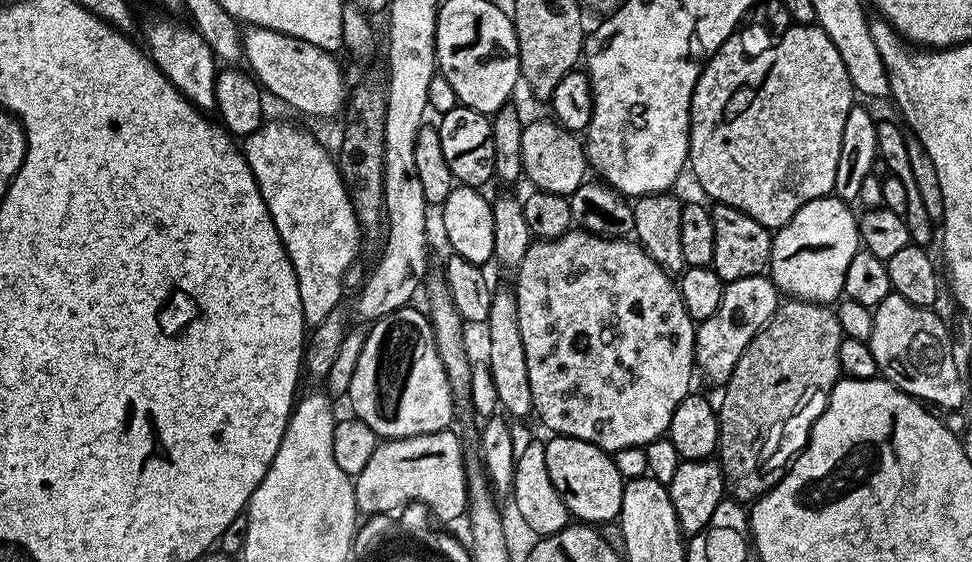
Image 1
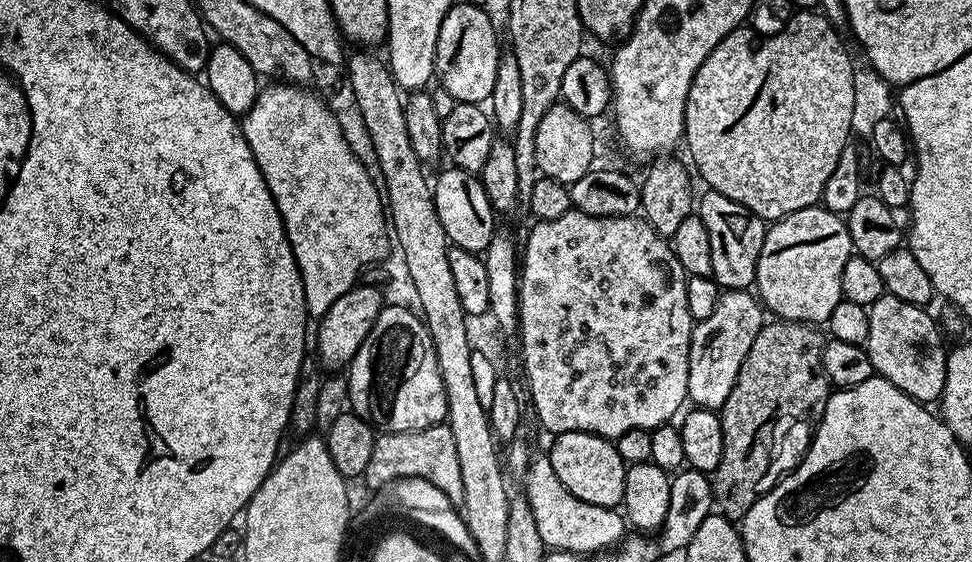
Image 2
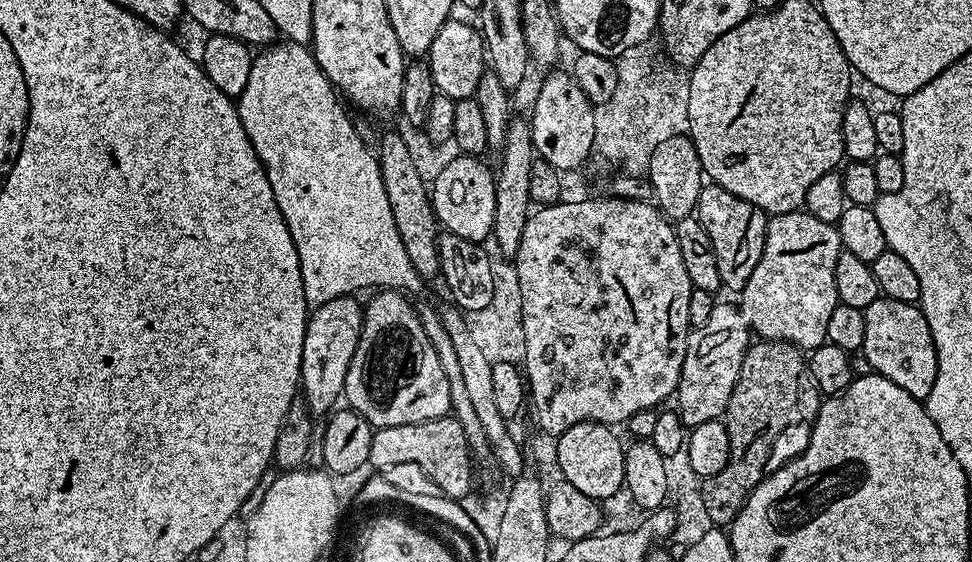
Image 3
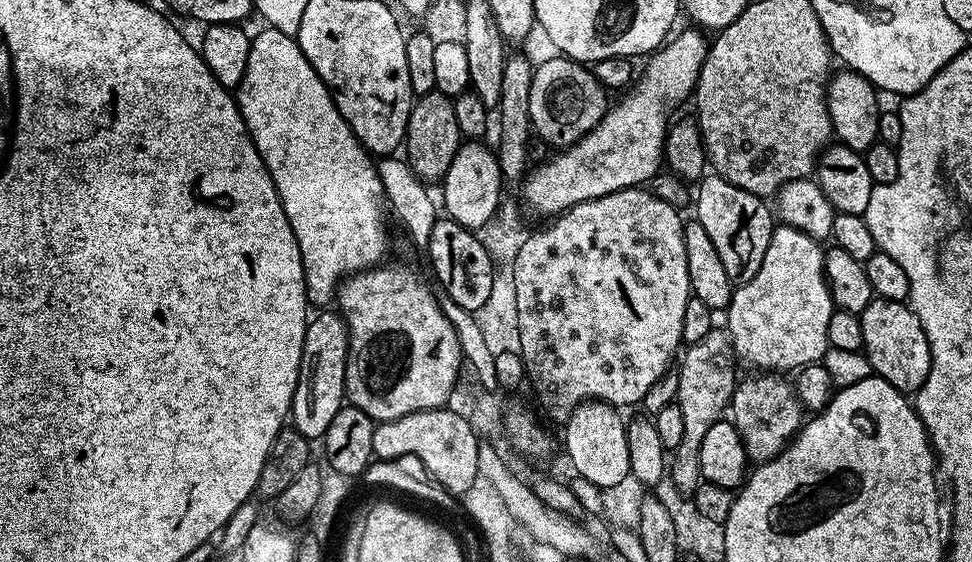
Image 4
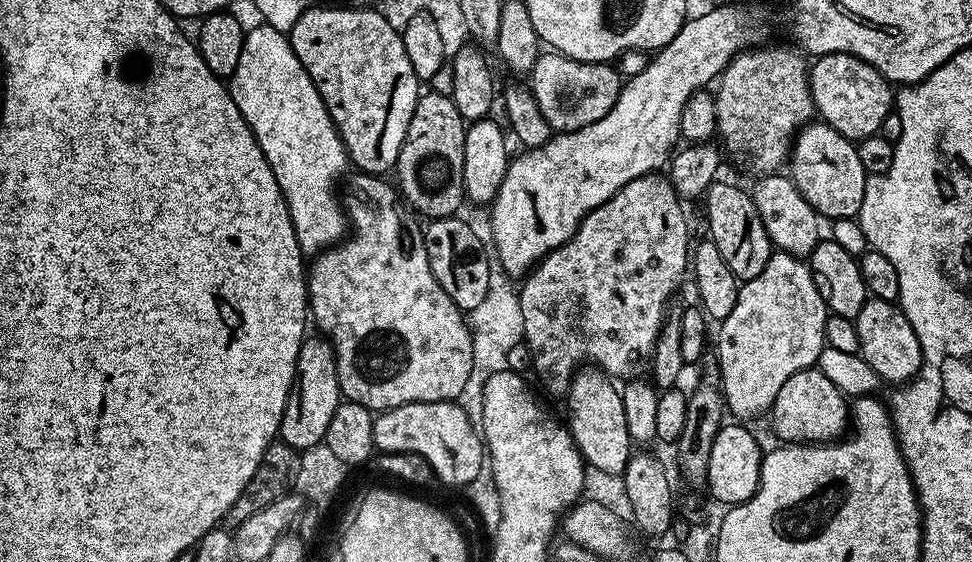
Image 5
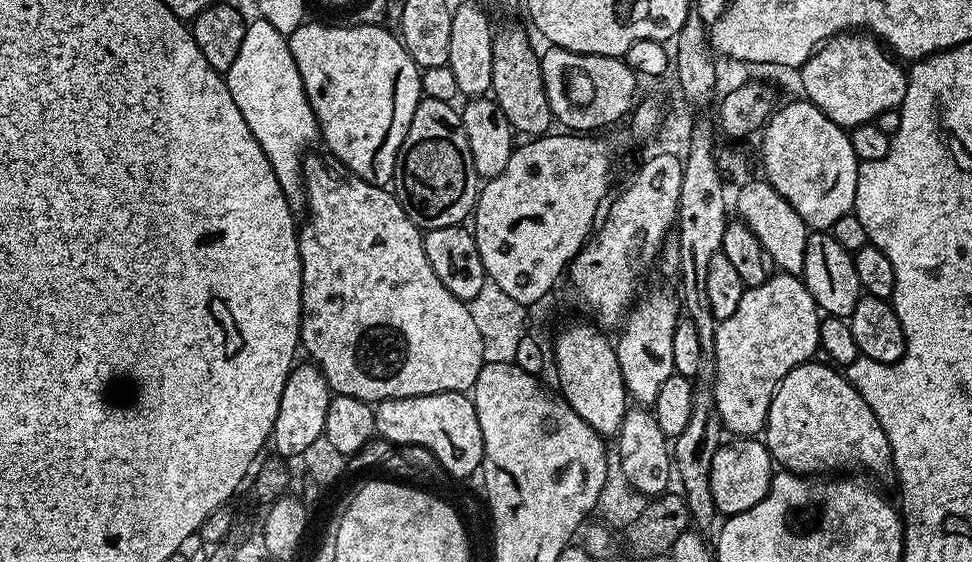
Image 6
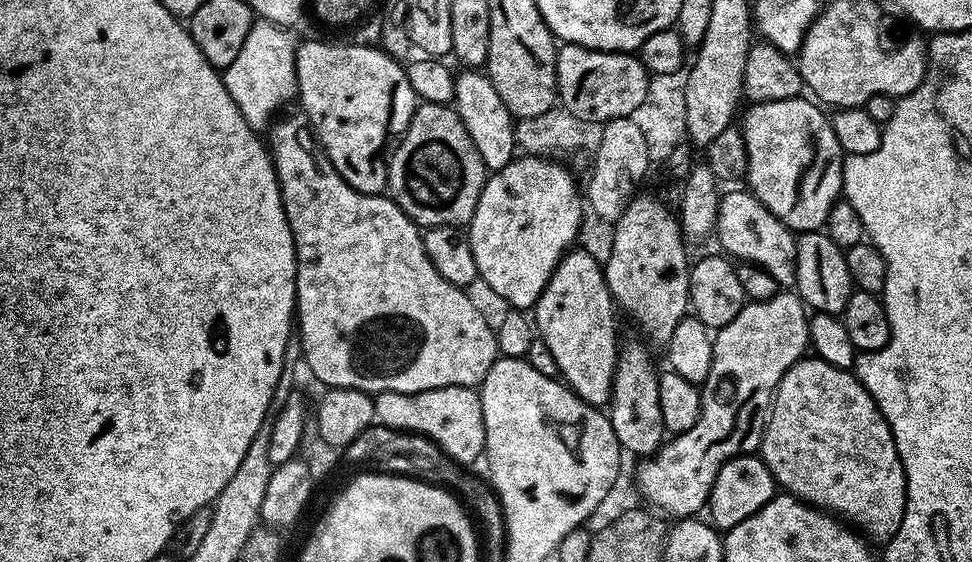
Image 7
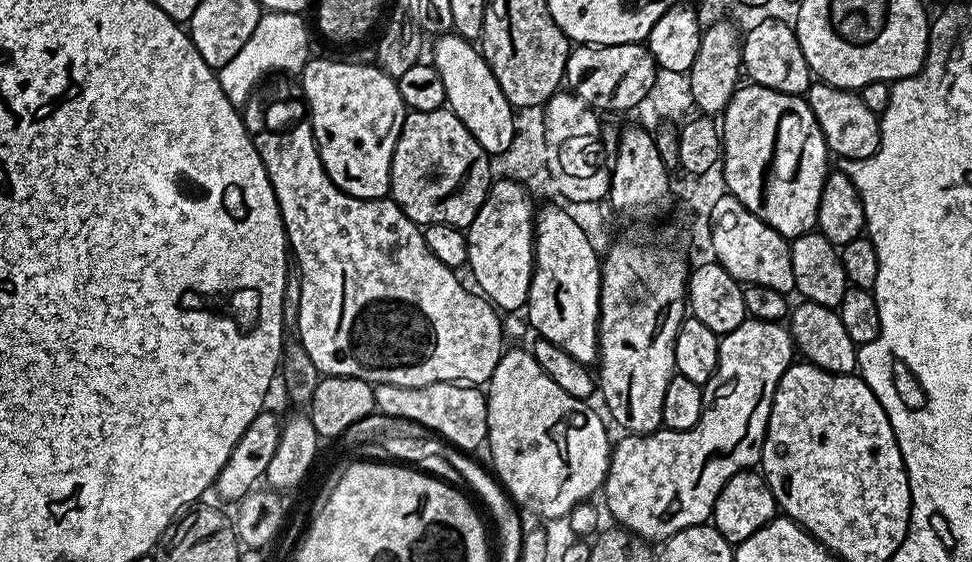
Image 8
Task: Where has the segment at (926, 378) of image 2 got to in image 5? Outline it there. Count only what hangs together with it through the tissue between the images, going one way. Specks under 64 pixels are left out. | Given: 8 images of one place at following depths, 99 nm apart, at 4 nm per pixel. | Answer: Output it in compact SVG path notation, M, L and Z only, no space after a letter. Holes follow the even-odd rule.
M870 298L856 315L854 323L860 343L859 359L871 368L881 381L889 380L892 386L900 386L919 373L922 350L918 346L918 334L914 334L914 326L910 326L899 303Z

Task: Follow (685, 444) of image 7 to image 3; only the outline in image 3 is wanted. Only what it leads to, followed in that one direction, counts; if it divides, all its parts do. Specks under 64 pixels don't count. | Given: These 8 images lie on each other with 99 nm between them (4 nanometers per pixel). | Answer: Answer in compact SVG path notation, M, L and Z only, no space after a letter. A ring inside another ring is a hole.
M807 210L771 217L768 222L768 233L764 239L762 258L758 266L754 266L750 282L746 282L743 292L738 296L740 300L738 307L744 313L751 331L760 340L781 340L801 350L818 348L825 343L828 338L830 314L834 314L838 303L834 286L834 262L838 262L840 251L842 245L839 227L822 222L822 218L814 218L814 214Z

